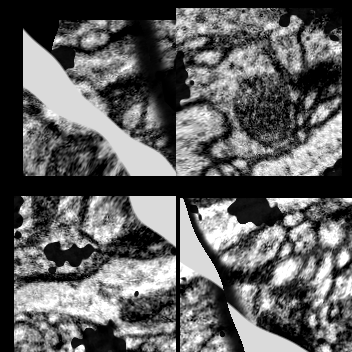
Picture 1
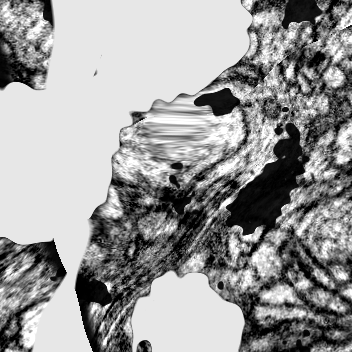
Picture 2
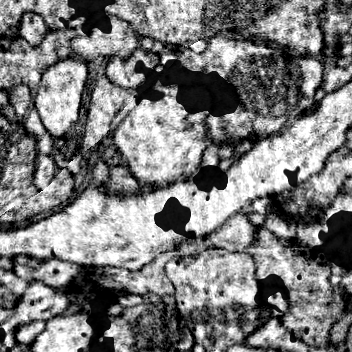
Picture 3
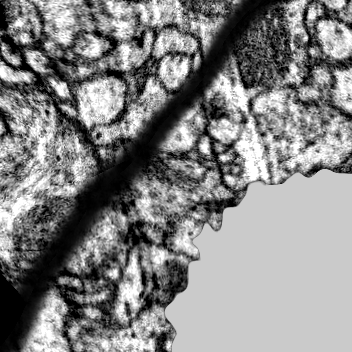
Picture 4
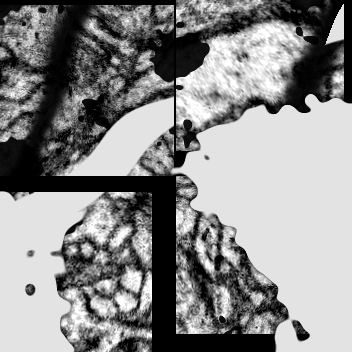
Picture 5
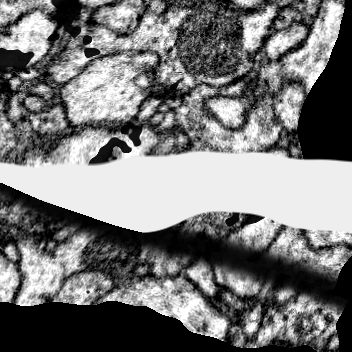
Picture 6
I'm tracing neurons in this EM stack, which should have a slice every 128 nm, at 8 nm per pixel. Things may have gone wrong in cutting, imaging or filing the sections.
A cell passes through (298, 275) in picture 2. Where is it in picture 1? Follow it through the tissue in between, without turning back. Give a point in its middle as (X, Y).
(319, 289)

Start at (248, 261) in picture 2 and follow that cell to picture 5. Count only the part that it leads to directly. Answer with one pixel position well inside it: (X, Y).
(122, 235)

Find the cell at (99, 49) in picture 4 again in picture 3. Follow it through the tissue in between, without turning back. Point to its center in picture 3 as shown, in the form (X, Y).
(33, 30)

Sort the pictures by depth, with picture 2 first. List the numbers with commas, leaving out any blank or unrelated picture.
2, 5, 1, 3, 6, 4

